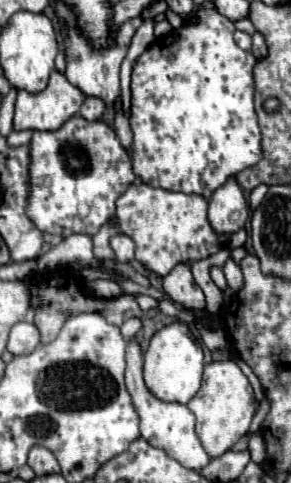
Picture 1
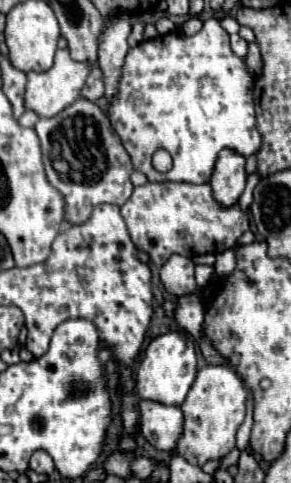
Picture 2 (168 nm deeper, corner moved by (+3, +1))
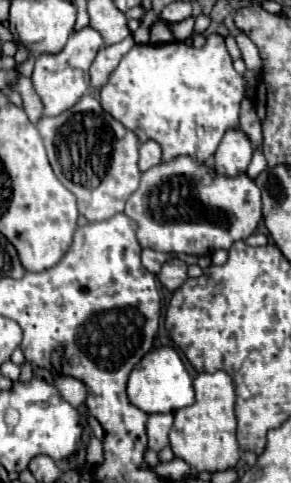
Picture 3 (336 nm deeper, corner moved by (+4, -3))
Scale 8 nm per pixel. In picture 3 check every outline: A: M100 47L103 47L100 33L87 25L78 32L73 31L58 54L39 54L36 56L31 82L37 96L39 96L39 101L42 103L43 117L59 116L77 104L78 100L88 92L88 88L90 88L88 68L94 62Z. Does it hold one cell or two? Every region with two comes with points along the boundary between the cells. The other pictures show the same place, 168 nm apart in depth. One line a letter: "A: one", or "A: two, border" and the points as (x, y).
A: one

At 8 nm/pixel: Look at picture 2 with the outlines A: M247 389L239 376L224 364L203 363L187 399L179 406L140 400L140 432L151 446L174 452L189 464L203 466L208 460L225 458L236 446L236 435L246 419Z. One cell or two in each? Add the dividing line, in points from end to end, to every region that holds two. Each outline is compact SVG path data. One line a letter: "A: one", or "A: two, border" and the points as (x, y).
A: two, border (180, 407), (182, 412), (181, 435), (174, 445), (174, 451)

